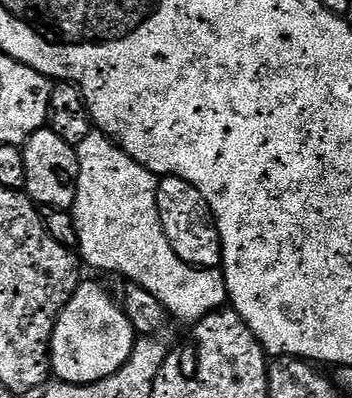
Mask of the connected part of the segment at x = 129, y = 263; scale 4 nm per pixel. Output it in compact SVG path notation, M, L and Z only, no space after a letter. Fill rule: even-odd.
M91 131L84 143L76 146L78 154L78 190L74 200L74 222L78 236L77 252L81 260L94 269L103 269L106 273L119 273L127 282L144 287L169 311L171 318L189 323L197 323L212 311L227 304L226 276L221 268L198 269L195 265L184 263L172 251L172 243L162 226L158 210L159 178L148 171L136 159L127 155L119 145L114 144L105 133Z

